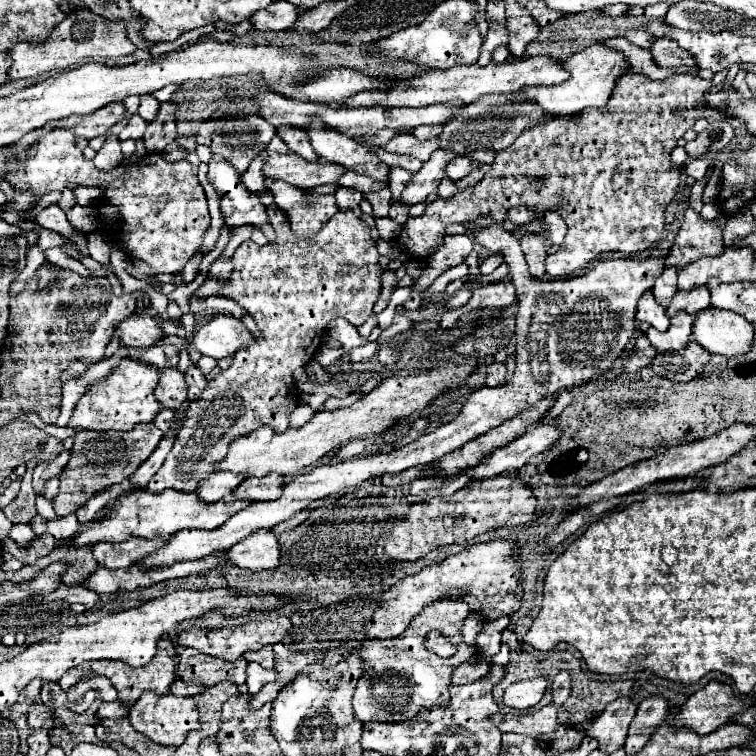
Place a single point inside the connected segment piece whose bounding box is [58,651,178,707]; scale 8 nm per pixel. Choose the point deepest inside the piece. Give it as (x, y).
(158, 675)

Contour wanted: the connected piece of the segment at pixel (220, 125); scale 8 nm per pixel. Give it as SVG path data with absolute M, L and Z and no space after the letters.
M250 115L250 117L232 117L232 119L216 119L216 121L202 121L200 123L200 133L196 141L200 145L210 147L212 153L224 157L228 163L232 163L238 173L244 173L248 163L266 149L270 139L276 135L276 127L266 123L262 117Z

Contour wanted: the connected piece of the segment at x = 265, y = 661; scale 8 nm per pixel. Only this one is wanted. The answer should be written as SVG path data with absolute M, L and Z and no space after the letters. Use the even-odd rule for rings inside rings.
M266 645L258 651L248 651L246 655L246 661L256 661L260 663L264 669L272 669L274 667L274 653L272 653L272 645Z

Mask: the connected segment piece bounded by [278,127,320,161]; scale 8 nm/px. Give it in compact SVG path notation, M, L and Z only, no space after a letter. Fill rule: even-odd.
M278 127L278 137L288 145L288 149L296 155L300 155L306 161L318 161L320 157L314 155L314 149L310 147L310 141L306 139L304 129L296 127Z

